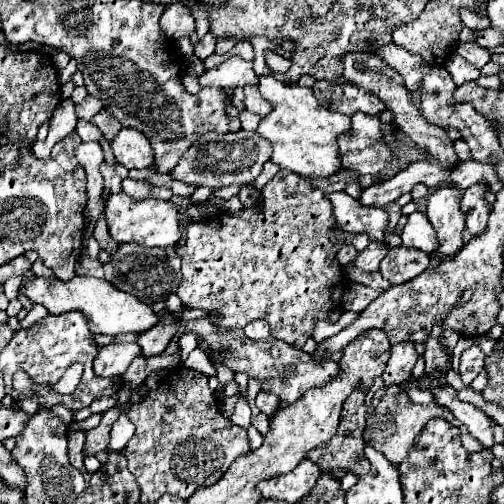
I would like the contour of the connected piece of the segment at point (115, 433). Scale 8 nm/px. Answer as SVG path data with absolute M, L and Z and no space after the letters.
M125 413L113 423L111 429L111 441L109 441L109 449L123 449L127 445L127 441L131 439L135 427L131 425L131 421L125 417Z

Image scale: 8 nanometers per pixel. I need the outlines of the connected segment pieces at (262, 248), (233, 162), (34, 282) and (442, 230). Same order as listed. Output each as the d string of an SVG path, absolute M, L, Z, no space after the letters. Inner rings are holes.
M281 169L261 191L261 201L255 209L241 209L237 213L219 211L217 215L205 221L190 222L183 231L183 243L189 243L189 249L177 249L181 257L183 281L177 289L183 305L189 309L203 309L209 313L209 319L217 327L225 329L243 329L251 319L265 319L271 327L271 335L303 347L307 337L311 337L317 321L327 317L327 311L335 309L341 301L341 295L347 287L343 267L337 263L335 279L335 253L343 244L352 244L363 251L370 241L365 234L344 233L347 241L337 241L329 235L335 223L331 213L331 201L323 191L313 189L297 173Z
M231 131L231 133L207 133L203 137L205 143L191 145L187 153L179 159L179 165L169 171L169 175L181 183L195 187L209 187L211 191L229 187L229 185L245 185L257 179L263 163L271 157L271 145L267 139L259 137L255 131Z
M77 275L71 281L63 283L51 277L29 277L27 283L23 285L23 293L31 299L31 303L45 305L47 311L53 315L61 315L67 311L81 311L89 323L91 333L103 333L103 335L135 333L135 331L147 331L159 323L159 317L147 303L141 303L139 299L127 295L125 291L115 289L115 285L107 283L105 279Z
M439 187L427 199L427 219L431 221L439 247L433 257L445 261L455 257L463 247L465 217L459 209L461 193L451 187Z

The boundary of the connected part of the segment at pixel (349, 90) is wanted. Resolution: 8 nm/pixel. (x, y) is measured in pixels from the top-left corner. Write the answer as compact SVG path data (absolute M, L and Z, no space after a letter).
M321 79L321 81L315 81L313 93L325 109L339 111L343 115L353 115L357 111L365 115L377 115L379 111L385 109L385 105L375 95L351 83L331 85L329 81Z

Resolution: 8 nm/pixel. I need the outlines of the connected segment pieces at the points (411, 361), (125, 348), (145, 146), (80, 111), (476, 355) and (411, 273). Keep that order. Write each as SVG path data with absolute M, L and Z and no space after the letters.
M401 341L399 345L393 345L387 369L383 373L385 385L401 385L401 381L407 381L411 377L411 369L415 367L417 357L419 355L411 341Z
M121 343L121 345L105 345L99 347L99 353L93 361L93 369L99 377L115 377L123 375L129 363L139 355L139 345L135 343Z
M121 129L121 133L111 141L115 159L127 169L145 169L153 165L151 143L137 129Z
M85 97L81 103L77 103L75 105L75 113L77 113L77 119L81 119L81 121L91 121L99 111L103 109L103 103L101 103L101 99L97 99L97 97Z
M477 345L463 351L461 361L459 361L459 375L461 375L463 385L469 385L477 377L477 373L483 367L483 359L485 359L485 355Z
M403 245L399 247L391 247L387 251L387 255L381 261L381 275L397 285L397 283L405 283L413 277L417 277L419 273L423 273L429 267L429 255L423 253L421 249L407 249Z

